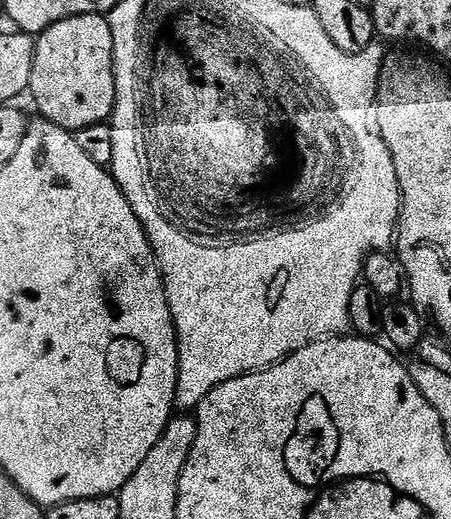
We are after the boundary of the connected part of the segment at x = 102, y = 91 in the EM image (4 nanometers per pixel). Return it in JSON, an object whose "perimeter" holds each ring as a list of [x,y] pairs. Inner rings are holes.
{"perimeter":[[[74,16],[65,18],[61,22],[51,24],[44,32],[38,33],[35,42],[35,57],[33,58],[33,78],[29,96],[35,99],[35,104],[39,107],[38,115],[42,119],[53,122],[57,126],[67,129],[74,134],[80,132],[85,126],[93,126],[110,121],[111,114],[115,110],[115,51],[113,50],[113,34],[111,33],[111,21],[107,16]]]}

